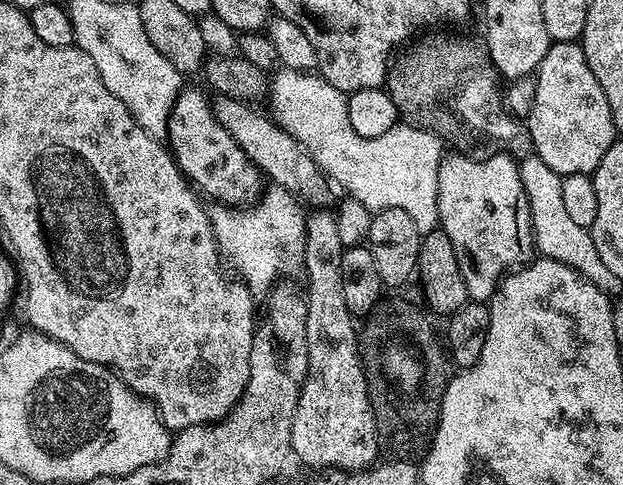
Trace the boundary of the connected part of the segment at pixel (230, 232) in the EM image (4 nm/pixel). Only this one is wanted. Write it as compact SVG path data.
M269 186L263 195L246 210L244 207L213 206L208 209L209 221L217 239L217 248L226 261L233 263L238 277L254 294L268 293L277 284L281 268L293 272L302 267L305 250L306 213L301 212L298 197L285 188Z

